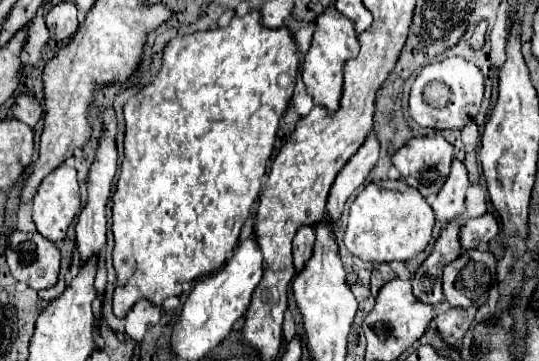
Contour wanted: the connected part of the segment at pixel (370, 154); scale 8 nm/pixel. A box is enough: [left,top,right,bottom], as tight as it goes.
[327,134,381,224]

